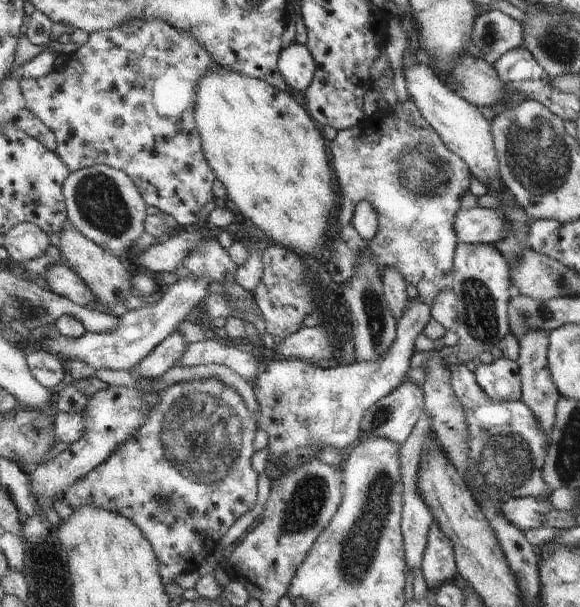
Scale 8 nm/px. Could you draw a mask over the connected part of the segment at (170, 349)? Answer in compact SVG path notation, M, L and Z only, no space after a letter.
M173 332L161 345L158 345L137 367L130 372L135 378L157 380L169 369L177 365L180 357L187 351L187 339Z

